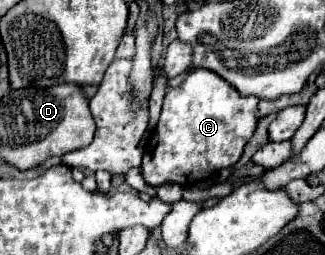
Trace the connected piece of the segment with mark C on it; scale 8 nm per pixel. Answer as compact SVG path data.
M192 68L178 88L166 92L160 122L144 148L140 164L144 182L154 188L164 182L196 186L210 180L218 170L236 164L256 130L258 102L256 96L238 94L216 72Z

